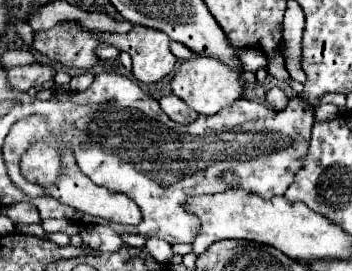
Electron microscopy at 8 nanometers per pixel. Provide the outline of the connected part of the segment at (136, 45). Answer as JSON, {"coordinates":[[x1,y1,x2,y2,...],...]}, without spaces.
{"coordinates":[[135,24,127,34,103,32,103,38,117,50,131,54,133,76,141,82,157,82,175,68,177,58,169,48,171,40,161,30]]}

